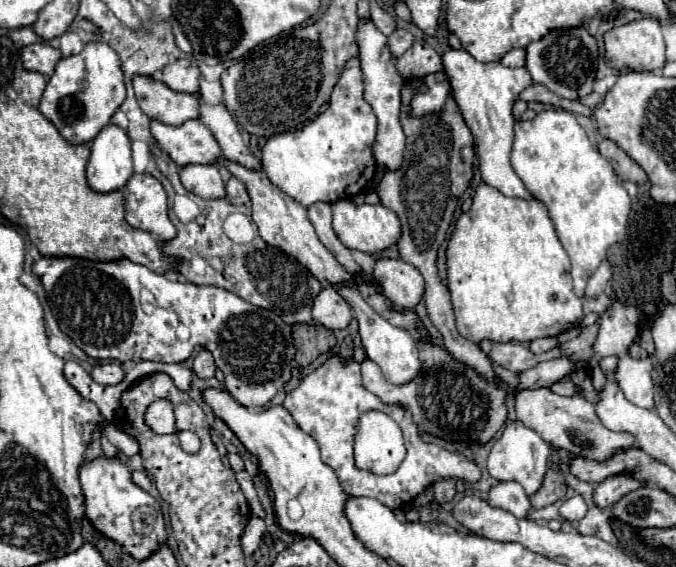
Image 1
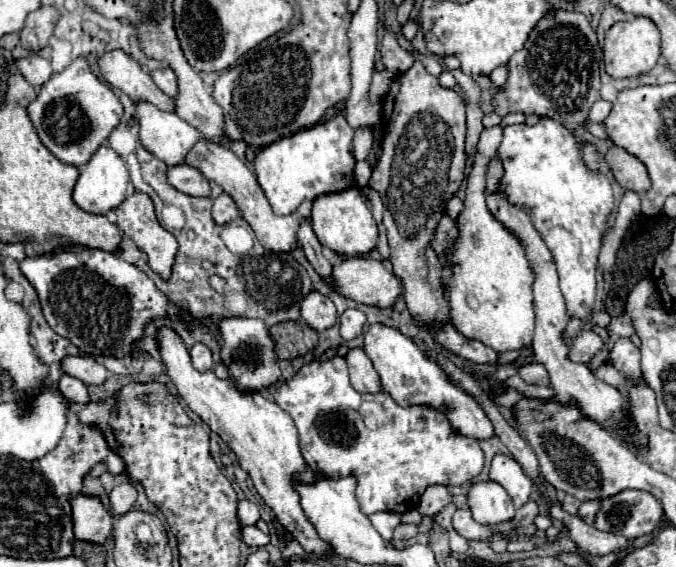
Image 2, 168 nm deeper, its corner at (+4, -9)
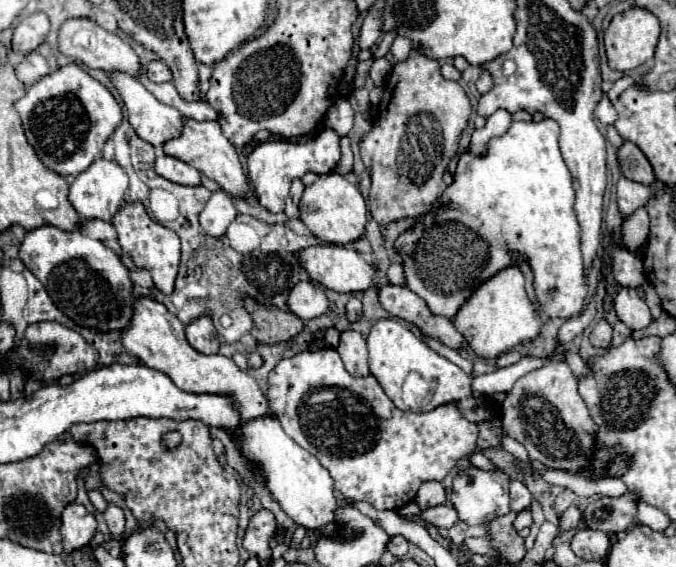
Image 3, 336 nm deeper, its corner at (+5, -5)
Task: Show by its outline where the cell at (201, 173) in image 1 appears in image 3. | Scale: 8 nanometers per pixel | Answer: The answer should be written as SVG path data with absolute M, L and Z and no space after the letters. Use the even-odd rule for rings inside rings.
M158 152L158 156L156 156L154 170L162 178L176 182L176 184L182 184L182 186L198 186L200 184L200 172L196 168L192 168L190 164L178 160L178 158L166 156L162 152Z

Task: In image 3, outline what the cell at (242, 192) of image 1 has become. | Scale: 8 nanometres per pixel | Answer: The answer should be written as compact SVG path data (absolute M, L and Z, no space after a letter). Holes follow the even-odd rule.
M224 190L212 192L204 210L200 212L200 226L208 236L224 236L236 218L236 208Z

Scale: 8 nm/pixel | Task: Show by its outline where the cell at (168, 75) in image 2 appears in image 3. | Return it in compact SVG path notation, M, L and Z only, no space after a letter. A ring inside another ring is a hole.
M162 60L150 62L150 64L146 66L146 72L148 72L148 78L150 78L152 82L156 82L156 84L160 84L160 82L170 82L170 80L172 80L172 72L170 72L170 68L168 68Z

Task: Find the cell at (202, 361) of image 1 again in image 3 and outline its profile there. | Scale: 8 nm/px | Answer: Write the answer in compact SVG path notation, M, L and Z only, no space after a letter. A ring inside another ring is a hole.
M200 316L198 320L192 320L186 326L186 338L190 346L202 354L216 354L220 348L218 334L210 316Z

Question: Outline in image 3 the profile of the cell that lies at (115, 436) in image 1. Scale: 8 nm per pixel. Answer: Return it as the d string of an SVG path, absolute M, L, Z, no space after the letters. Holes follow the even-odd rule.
M110 504L104 512L104 520L106 520L108 530L110 530L114 540L124 540L126 538L126 534L124 534L124 522L126 520L124 520L124 510L120 506Z

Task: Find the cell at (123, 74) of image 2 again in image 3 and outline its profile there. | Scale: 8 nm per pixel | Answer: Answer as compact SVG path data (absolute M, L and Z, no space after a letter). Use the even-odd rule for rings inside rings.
M68 18L58 30L58 50L64 56L72 58L74 62L80 62L80 64L86 64L88 68L98 68L104 72L120 70L120 72L128 72L130 76L138 76L138 70L140 70L140 60L136 52L126 42L122 42L118 34L104 30L90 18Z

